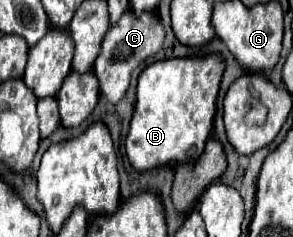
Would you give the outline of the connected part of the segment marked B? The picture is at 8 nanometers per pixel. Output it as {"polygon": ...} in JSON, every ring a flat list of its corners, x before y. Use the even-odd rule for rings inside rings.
{"polygon":[[216,54,158,60,142,70,136,90,136,106,124,144,130,164,138,172,200,158,212,132,222,72,224,60]]}

